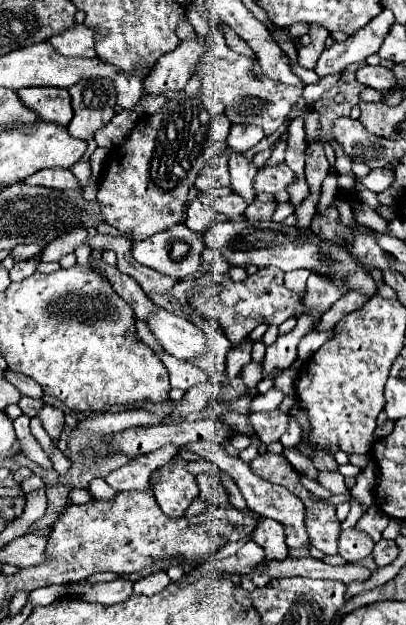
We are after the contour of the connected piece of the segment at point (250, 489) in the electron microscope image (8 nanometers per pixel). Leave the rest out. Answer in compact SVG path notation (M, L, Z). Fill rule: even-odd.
M201 439L201 441L195 441L195 443L187 443L183 449L187 449L191 453L197 453L197 455L209 459L215 467L219 467L221 471L229 473L235 479L235 483L239 485L239 489L241 489L241 493L243 493L243 497L247 501L247 507L251 511L255 511L257 515L265 515L265 517L283 521L285 523L285 533L287 533L287 545L289 547L311 547L309 545L309 537L307 537L307 527L305 527L305 505L293 493L287 493L285 487L275 485L275 483L269 483L269 481L253 475L251 467L245 461L227 455L227 451L225 451L223 445L217 445L213 441Z

